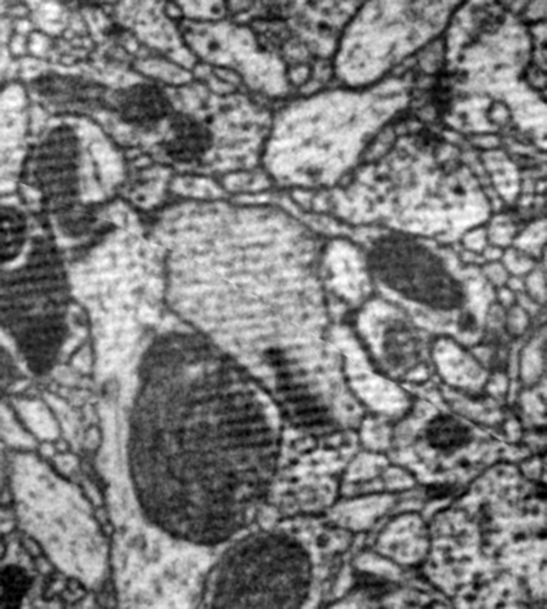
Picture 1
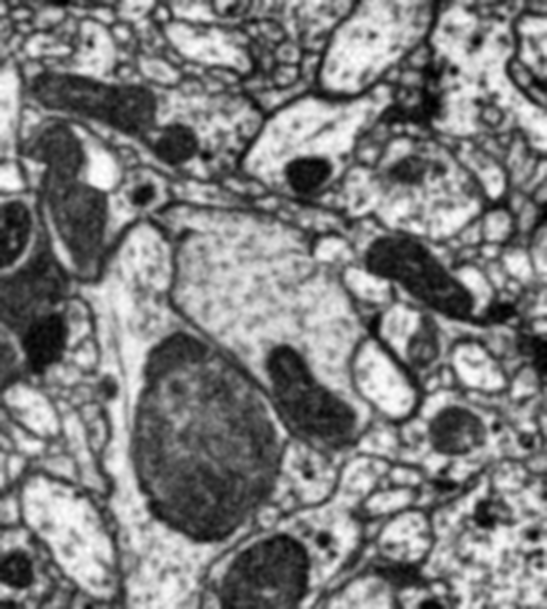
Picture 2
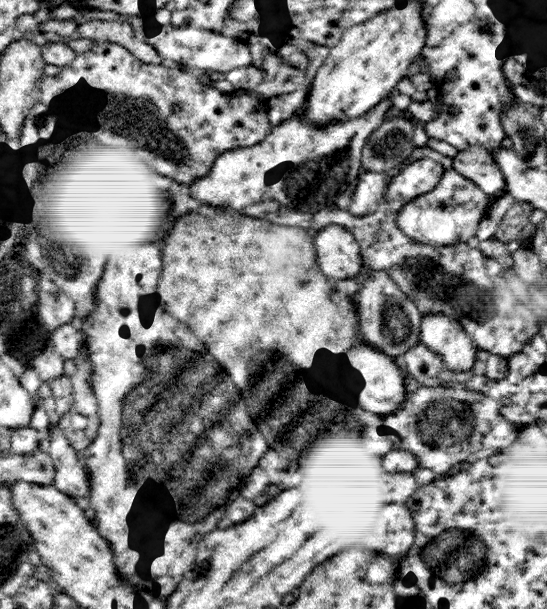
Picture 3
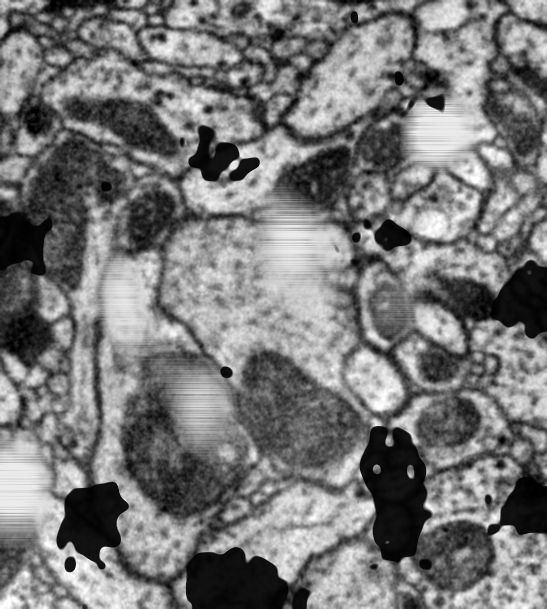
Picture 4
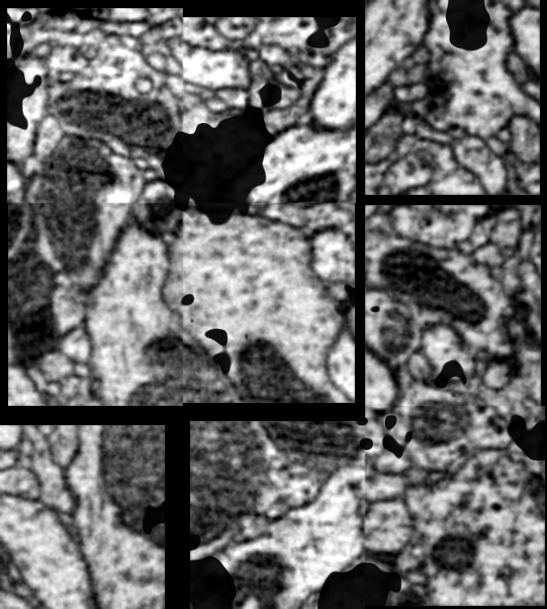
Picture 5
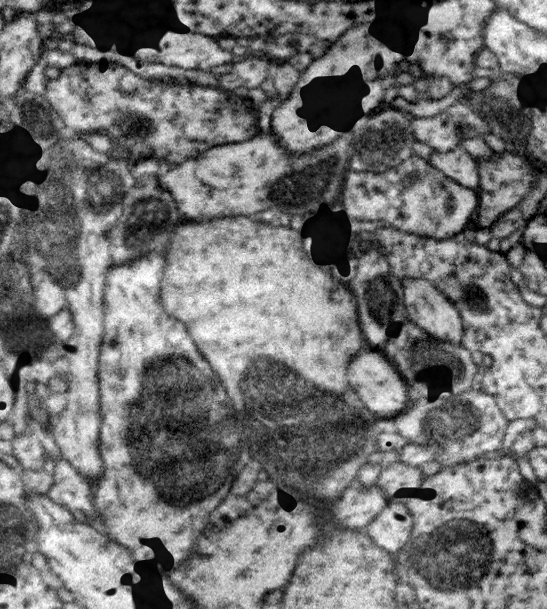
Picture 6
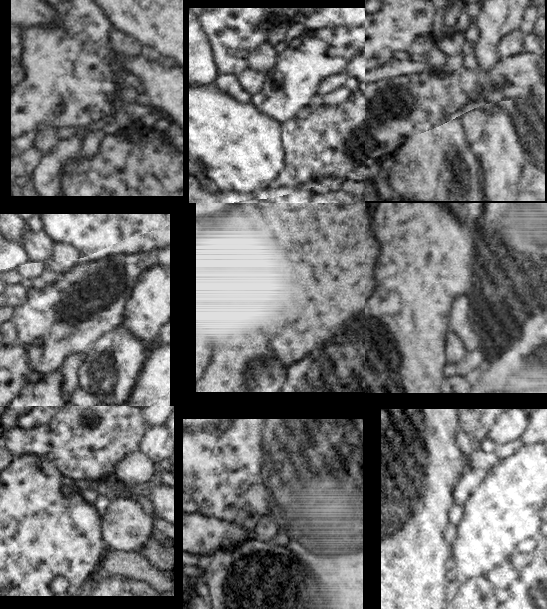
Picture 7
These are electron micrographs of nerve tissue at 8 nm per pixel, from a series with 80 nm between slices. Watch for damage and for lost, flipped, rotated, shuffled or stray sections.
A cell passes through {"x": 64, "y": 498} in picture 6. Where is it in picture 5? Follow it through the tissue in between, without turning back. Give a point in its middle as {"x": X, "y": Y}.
{"x": 55, "y": 494}

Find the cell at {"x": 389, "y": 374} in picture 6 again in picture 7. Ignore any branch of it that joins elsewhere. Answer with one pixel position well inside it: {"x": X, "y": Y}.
{"x": 162, "y": 377}

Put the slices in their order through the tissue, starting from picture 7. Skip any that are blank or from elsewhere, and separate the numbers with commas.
7, 1, 2, 5, 3, 4, 6

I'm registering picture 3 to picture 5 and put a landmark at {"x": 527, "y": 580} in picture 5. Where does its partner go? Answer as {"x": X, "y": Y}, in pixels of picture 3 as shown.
{"x": 530, "y": 584}

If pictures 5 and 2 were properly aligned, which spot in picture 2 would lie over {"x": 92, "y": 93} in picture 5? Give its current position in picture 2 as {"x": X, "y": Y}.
{"x": 70, "y": 79}

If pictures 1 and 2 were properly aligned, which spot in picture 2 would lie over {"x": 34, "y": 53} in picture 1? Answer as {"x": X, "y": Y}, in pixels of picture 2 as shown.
{"x": 30, "y": 53}

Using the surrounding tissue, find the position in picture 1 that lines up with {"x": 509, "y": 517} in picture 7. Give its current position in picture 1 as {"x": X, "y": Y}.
{"x": 47, "y": 515}

